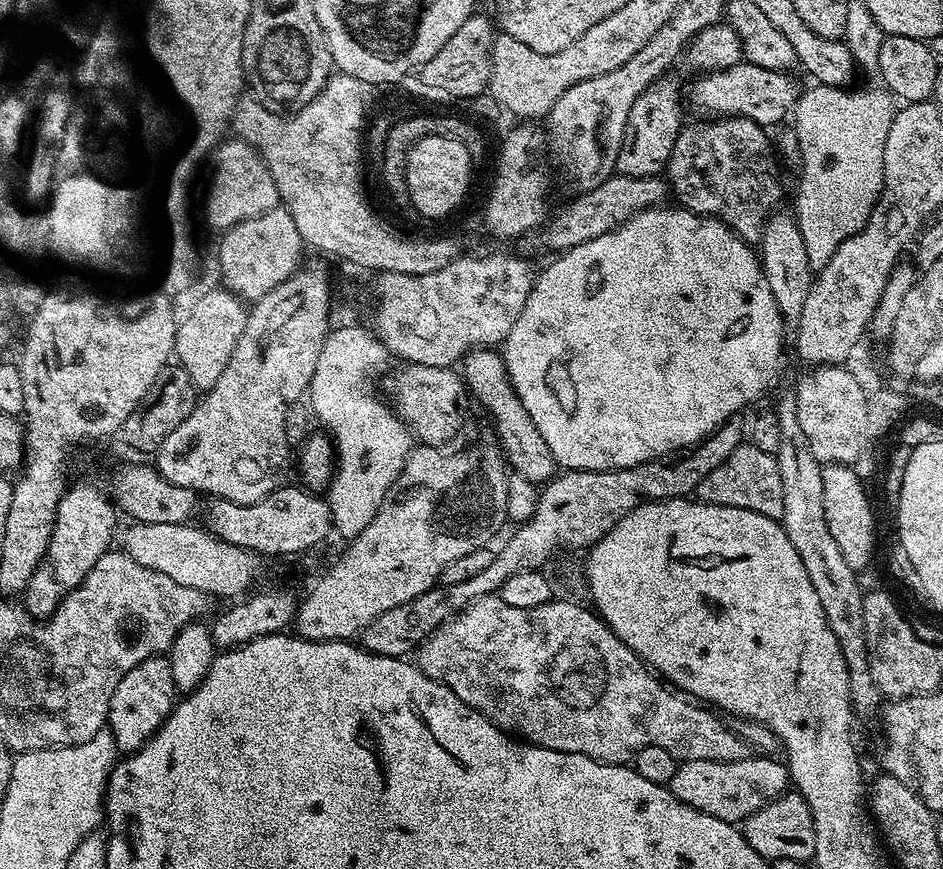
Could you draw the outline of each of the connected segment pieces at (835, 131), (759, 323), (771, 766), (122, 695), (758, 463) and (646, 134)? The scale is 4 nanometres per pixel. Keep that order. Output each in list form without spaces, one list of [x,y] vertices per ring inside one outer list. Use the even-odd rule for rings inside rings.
[[[813,83],[812,88],[805,87],[800,93],[800,99],[796,101],[794,109],[794,117],[796,116],[796,125],[794,131],[798,142],[800,143],[799,167],[804,167],[804,181],[800,184],[800,189],[796,192],[796,208],[794,207],[794,215],[798,226],[802,230],[802,240],[806,242],[806,250],[808,257],[812,263],[813,269],[820,269],[826,266],[826,262],[830,262],[830,258],[838,250],[838,246],[842,246],[842,242],[846,242],[846,238],[853,236],[858,230],[862,230],[868,222],[868,216],[872,212],[872,208],[876,205],[876,200],[880,196],[881,190],[884,188],[884,167],[882,166],[882,150],[886,146],[886,134],[890,134],[890,126],[892,125],[892,117],[894,115],[894,100],[887,91],[880,92],[848,92],[847,87],[835,88],[834,86],[826,86],[825,84]]]
[[[683,206],[668,207],[644,208],[614,230],[590,242],[582,242],[582,246],[559,253],[553,259],[556,261],[541,276],[539,273],[533,279],[530,298],[526,298],[526,306],[522,306],[518,322],[514,322],[504,340],[502,355],[514,390],[518,398],[522,398],[522,406],[526,406],[530,418],[534,418],[534,426],[538,426],[542,438],[546,438],[550,454],[554,454],[561,469],[605,472],[638,466],[642,462],[677,452],[679,448],[689,448],[706,439],[720,424],[733,419],[739,413],[736,412],[739,408],[758,399],[771,386],[780,368],[780,347],[784,344],[786,325],[774,302],[770,282],[766,282],[757,249],[737,236],[721,220],[700,216]]]
[[[749,754],[745,760],[734,762],[710,762],[709,760],[685,760],[679,765],[671,782],[671,790],[674,798],[686,802],[686,806],[694,806],[702,814],[710,814],[727,824],[739,825],[748,819],[750,814],[757,812],[762,805],[769,800],[775,800],[777,796],[783,796],[790,788],[788,769],[776,758],[769,758],[764,754]]]
[[[161,654],[146,658],[138,666],[134,666],[134,670],[126,673],[118,682],[118,686],[114,686],[114,694],[110,698],[106,721],[106,727],[112,733],[117,749],[124,754],[137,752],[164,725],[164,719],[167,718],[174,707],[172,696],[175,697],[176,695],[174,674],[170,674],[170,662],[167,655]]]
[[[750,442],[736,447],[734,454],[721,462],[702,482],[698,482],[694,493],[695,499],[701,504],[714,506],[730,506],[738,510],[750,510],[754,514],[762,514],[766,518],[780,522],[782,514],[782,477],[778,475],[778,462],[773,453],[758,450]]]
[[[661,78],[653,82],[634,102],[630,108],[630,118],[626,122],[626,134],[620,147],[620,153],[616,159],[616,172],[630,178],[646,178],[647,176],[660,176],[668,167],[668,159],[674,150],[674,142],[678,138],[685,119],[684,108],[680,105],[680,84],[676,80]]]

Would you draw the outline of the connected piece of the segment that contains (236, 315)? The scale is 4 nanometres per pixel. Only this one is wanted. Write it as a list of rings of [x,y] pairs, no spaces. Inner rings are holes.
[[[227,290],[219,291],[206,293],[176,326],[175,359],[190,374],[190,382],[198,390],[210,389],[222,378],[222,370],[226,370],[226,362],[230,362],[230,354],[234,354],[234,346],[238,346],[248,322],[245,301]]]

